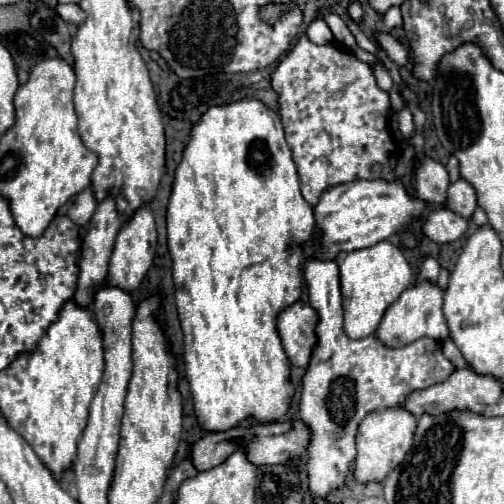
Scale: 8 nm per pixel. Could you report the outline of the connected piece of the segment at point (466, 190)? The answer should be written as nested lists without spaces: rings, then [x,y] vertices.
[[[458,180],[454,184],[450,184],[448,188],[448,196],[446,196],[446,204],[444,204],[448,210],[456,212],[458,216],[470,220],[474,210],[476,210],[476,192],[474,188],[466,182],[466,180]]]

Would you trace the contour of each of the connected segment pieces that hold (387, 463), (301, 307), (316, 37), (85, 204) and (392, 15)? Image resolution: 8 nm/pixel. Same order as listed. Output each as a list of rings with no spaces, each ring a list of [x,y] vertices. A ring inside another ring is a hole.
[[[402,406],[386,408],[380,412],[370,412],[358,426],[356,434],[356,458],[354,458],[354,480],[368,484],[368,482],[382,482],[390,470],[394,470],[406,456],[412,446],[416,430],[416,418]]]
[[[296,302],[280,312],[278,332],[284,344],[284,350],[290,362],[298,368],[308,368],[314,346],[318,344],[316,336],[318,312],[304,302]]]
[[[314,20],[310,26],[308,26],[308,32],[306,32],[308,40],[314,42],[314,44],[330,44],[334,42],[334,34],[332,30],[328,28],[328,24],[324,20]]]
[[[86,188],[86,190],[82,190],[82,192],[74,198],[74,202],[72,202],[70,210],[68,210],[68,218],[74,220],[74,224],[78,224],[80,228],[86,228],[88,222],[90,222],[90,216],[92,216],[94,210],[96,210],[96,204],[98,204],[98,202],[94,200],[92,190]]]
[[[398,6],[390,8],[390,10],[384,14],[384,26],[386,26],[388,30],[402,26],[402,16],[400,16],[400,8],[398,8]]]

